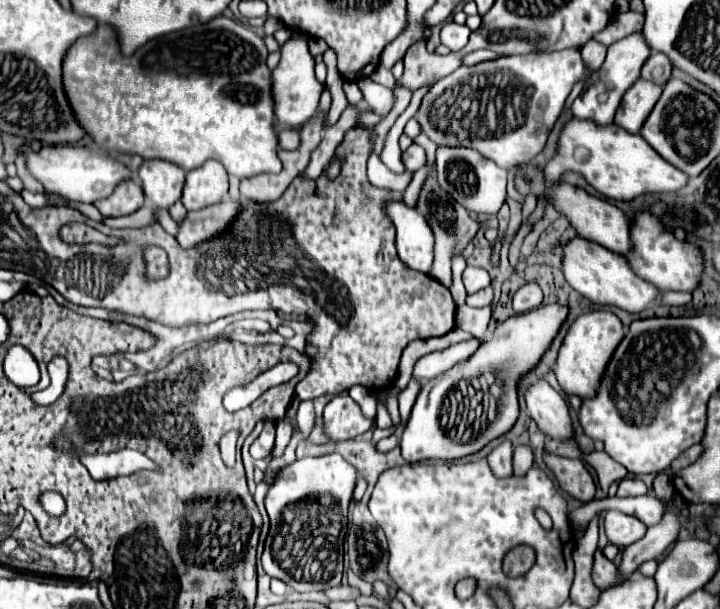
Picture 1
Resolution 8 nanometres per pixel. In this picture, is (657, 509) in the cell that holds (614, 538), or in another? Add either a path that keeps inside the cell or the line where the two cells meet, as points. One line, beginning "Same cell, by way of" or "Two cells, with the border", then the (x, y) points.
Two cells, with the border (607, 511), (615, 509), (629, 514), (629, 516), (636, 516), (648, 527)

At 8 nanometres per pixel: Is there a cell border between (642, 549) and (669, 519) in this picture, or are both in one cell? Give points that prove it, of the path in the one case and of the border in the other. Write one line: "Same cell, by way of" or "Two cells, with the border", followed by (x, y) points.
Same cell, by way of (653, 546)

